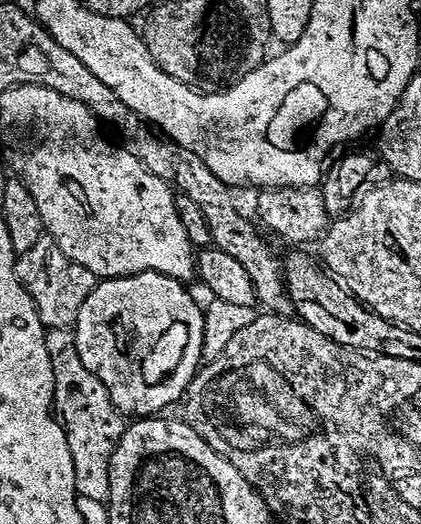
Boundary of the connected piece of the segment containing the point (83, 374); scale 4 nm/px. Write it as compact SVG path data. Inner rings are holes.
M50 327L45 330L44 340L46 353L50 353L50 365L54 369L54 411L64 428L70 457L74 461L76 490L83 498L85 495L103 504L110 493L112 454L124 435L125 416L114 405L114 401L110 401L106 385L102 385L102 381L98 381L98 377L94 377L86 365L82 365L82 357L78 357L75 330Z

